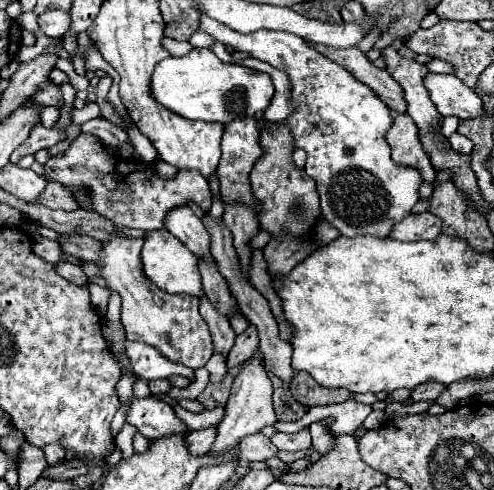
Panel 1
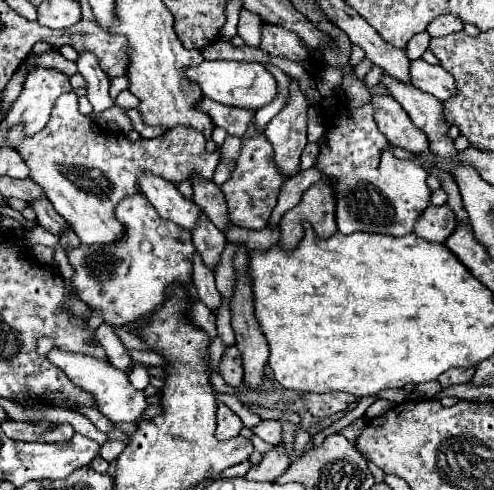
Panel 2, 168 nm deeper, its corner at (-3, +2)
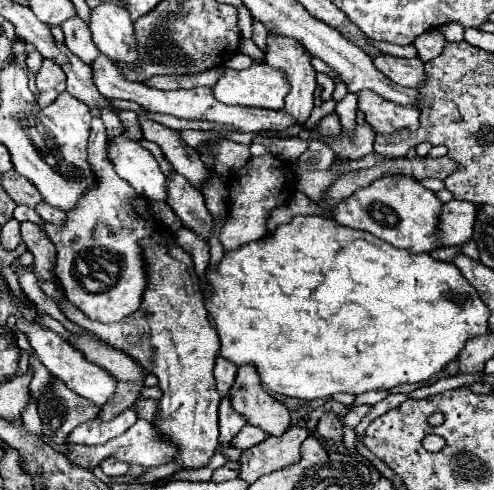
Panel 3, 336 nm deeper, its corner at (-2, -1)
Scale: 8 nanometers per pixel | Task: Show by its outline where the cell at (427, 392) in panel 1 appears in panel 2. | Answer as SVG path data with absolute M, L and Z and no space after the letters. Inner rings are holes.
M466 367L466 369L448 369L446 373L442 373L442 375L438 377L438 381L440 381L440 385L442 385L444 389L450 387L450 385L468 383L468 381L472 379L474 371L476 371L476 367Z

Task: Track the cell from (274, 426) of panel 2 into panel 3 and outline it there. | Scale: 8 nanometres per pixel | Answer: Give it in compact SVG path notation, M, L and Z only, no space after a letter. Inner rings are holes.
M245 424L243 428L241 428L241 432L233 438L233 446L235 448L241 448L241 450L245 450L245 448L253 448L253 446L257 446L257 444L261 444L261 440L265 440L269 434L265 432L265 430L261 430L261 428L257 428L257 426L251 426L251 424Z

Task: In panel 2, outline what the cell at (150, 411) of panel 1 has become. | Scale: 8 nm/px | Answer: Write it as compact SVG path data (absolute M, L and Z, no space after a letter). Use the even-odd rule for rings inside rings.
M54 347L46 357L50 363L54 363L58 369L62 369L74 385L92 393L94 403L104 417L108 417L114 423L118 423L118 421L130 421L130 423L140 421L142 411L148 405L146 395L142 391L132 391L128 375L122 373L120 369L116 369L114 365L110 365L106 359L96 359L96 357L90 357L84 353L70 353L70 351L62 351L58 347Z

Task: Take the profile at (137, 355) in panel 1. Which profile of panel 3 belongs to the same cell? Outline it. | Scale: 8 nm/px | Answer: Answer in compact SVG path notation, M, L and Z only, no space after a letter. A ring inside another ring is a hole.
M131 404L127 410L123 410L121 414L117 414L113 420L105 422L101 418L95 418L95 420L89 420L89 422L83 422L79 424L71 436L69 436L69 444L87 444L87 446L93 446L93 444L105 444L107 440L123 434L129 426L133 426L137 420L137 412L135 412L135 404Z

